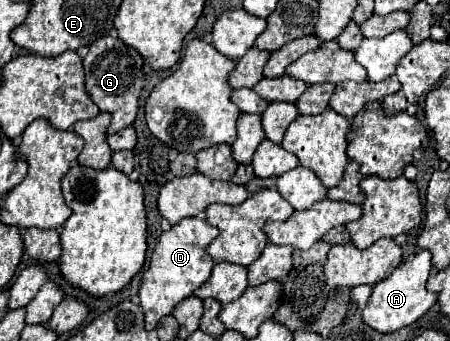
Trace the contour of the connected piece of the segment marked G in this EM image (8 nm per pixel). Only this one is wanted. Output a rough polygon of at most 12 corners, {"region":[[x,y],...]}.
{"region":[[117,37],[97,39],[83,59],[85,89],[107,133],[137,115],[145,65]]}

